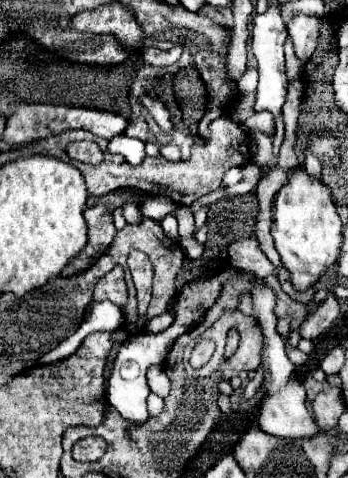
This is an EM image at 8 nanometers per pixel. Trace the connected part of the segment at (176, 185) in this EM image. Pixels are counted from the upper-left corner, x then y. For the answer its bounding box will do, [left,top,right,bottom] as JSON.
[73,116,251,206]

